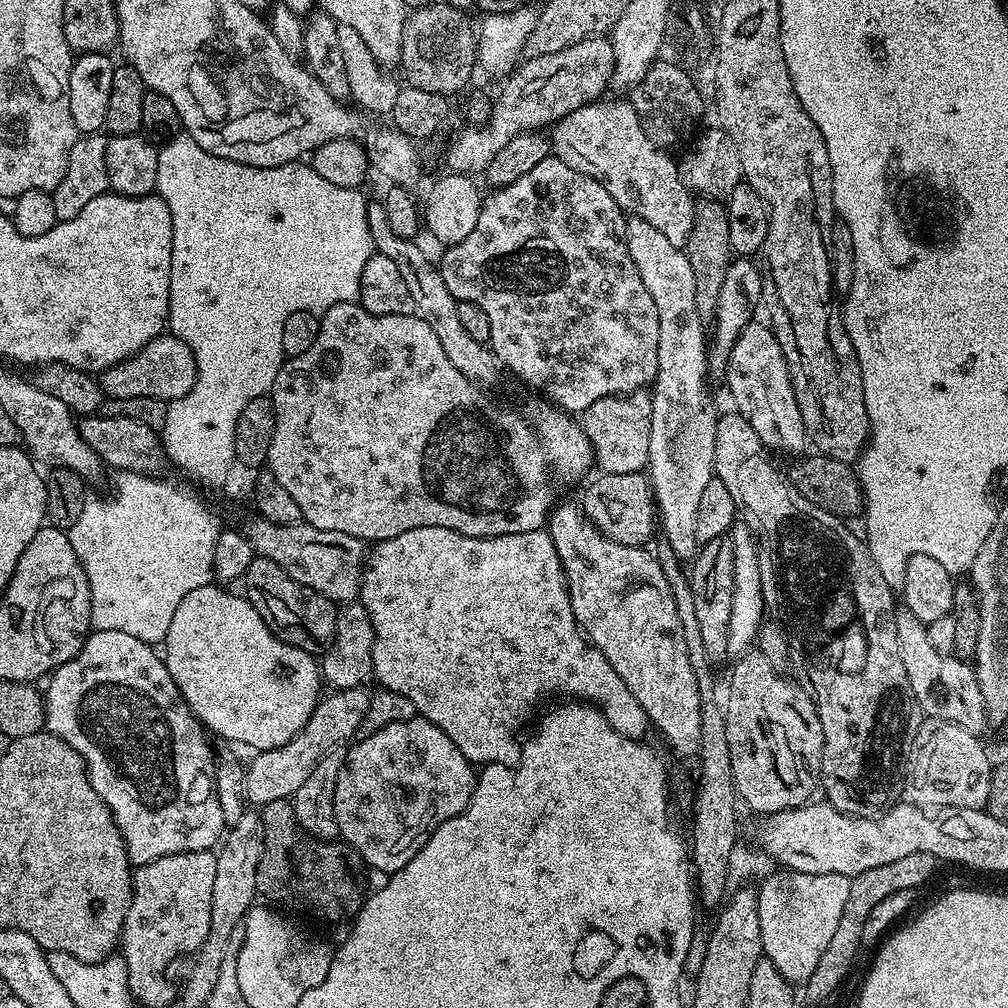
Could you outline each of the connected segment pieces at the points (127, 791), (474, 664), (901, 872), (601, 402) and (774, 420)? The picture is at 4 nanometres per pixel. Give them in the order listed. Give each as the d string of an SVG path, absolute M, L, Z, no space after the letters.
M93 630L79 654L51 673L47 684L43 697L47 731L62 737L84 760L88 781L112 811L133 865L143 866L179 852L206 852L221 843L226 825L219 802L212 794L204 800L204 788L214 784L214 761L204 741L205 729L192 715L170 678L163 655L153 645L122 630Z
M438 526L406 530L406 534L398 534L394 538L371 545L366 556L364 576L360 579L358 602L364 607L366 614L370 614L370 622L374 626L372 676L377 680L375 683L381 688L389 688L402 694L402 698L410 698L417 713L425 720L434 722L434 726L438 726L474 766L519 764L522 744L519 739L516 741L516 731L543 696L564 696L560 698L575 698L577 701L587 702L599 708L611 728L623 736L640 738L643 737L643 732L650 728L648 714L630 690L630 686L626 686L626 682L618 678L614 666L606 662L606 654L602 654L602 650L598 650L581 632L580 625L574 618L572 596L568 592L568 581L564 579L560 555L547 531L523 532L509 536L463 536L454 530Z
M906 854L906 858L897 858L894 862L886 862L886 866L874 866L874 870L866 870L862 874L852 877L850 882L850 895L846 907L842 909L842 919L838 921L838 927L834 929L826 951L822 954L818 966L814 966L814 974L810 974L808 980L803 981L804 996L812 1004L820 1004L828 1000L840 988L840 980L848 976L856 955L862 952L860 939L865 923L870 918L874 906L882 902L888 895L907 888L919 889L936 872L938 861L930 854Z
M625 394L622 396L607 396L598 398L596 404L592 404L582 413L584 433L592 444L592 455L595 467L604 474L630 474L631 472L644 472L648 463L648 451L650 450L650 414L651 403L646 402L640 394Z
M753 322L738 334L728 359L728 392L732 395L735 411L745 416L754 426L754 434L764 443L765 449L777 448L780 452L800 452L804 448L804 412L792 385L792 372L784 357L780 340L764 324Z

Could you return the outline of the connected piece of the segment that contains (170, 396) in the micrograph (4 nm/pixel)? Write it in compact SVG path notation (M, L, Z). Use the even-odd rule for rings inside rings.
M171 334L155 336L142 350L138 350L128 360L99 373L98 383L105 397L122 398L158 398L171 402L185 396L196 381L196 359L186 346L186 342Z

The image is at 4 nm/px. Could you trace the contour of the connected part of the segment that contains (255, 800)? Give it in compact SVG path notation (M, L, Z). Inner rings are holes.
M361 686L341 688L328 695L317 703L306 726L302 726L302 730L298 730L298 734L294 734L290 742L265 752L257 751L253 755L256 757L246 764L243 769L242 787L243 797L249 805L263 806L275 800L295 797L302 782L310 778L314 766L318 766L318 762L322 762L322 758L328 752L347 745L356 736L358 726L362 726L362 718L366 718L366 706L370 706L372 692L367 687Z

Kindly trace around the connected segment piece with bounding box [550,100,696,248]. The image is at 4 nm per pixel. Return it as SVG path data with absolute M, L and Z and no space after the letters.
M624 100L604 103L593 102L582 106L552 124L551 151L559 160L566 162L566 166L574 166L574 170L599 180L610 194L610 198L614 198L621 212L628 216L642 218L642 222L650 222L650 226L660 231L672 245L684 248L690 238L690 230L696 224L696 207L693 193L683 184L680 177L679 163L675 159L672 161L665 149L658 148L646 136L643 122L639 120L638 114L630 103Z

